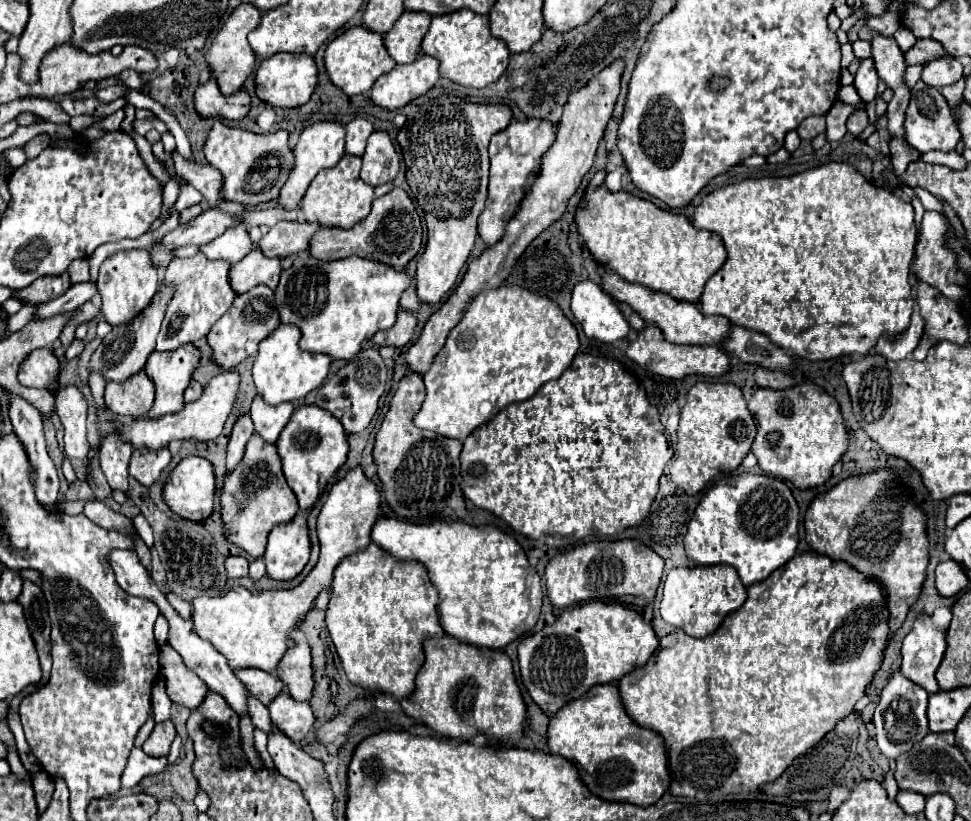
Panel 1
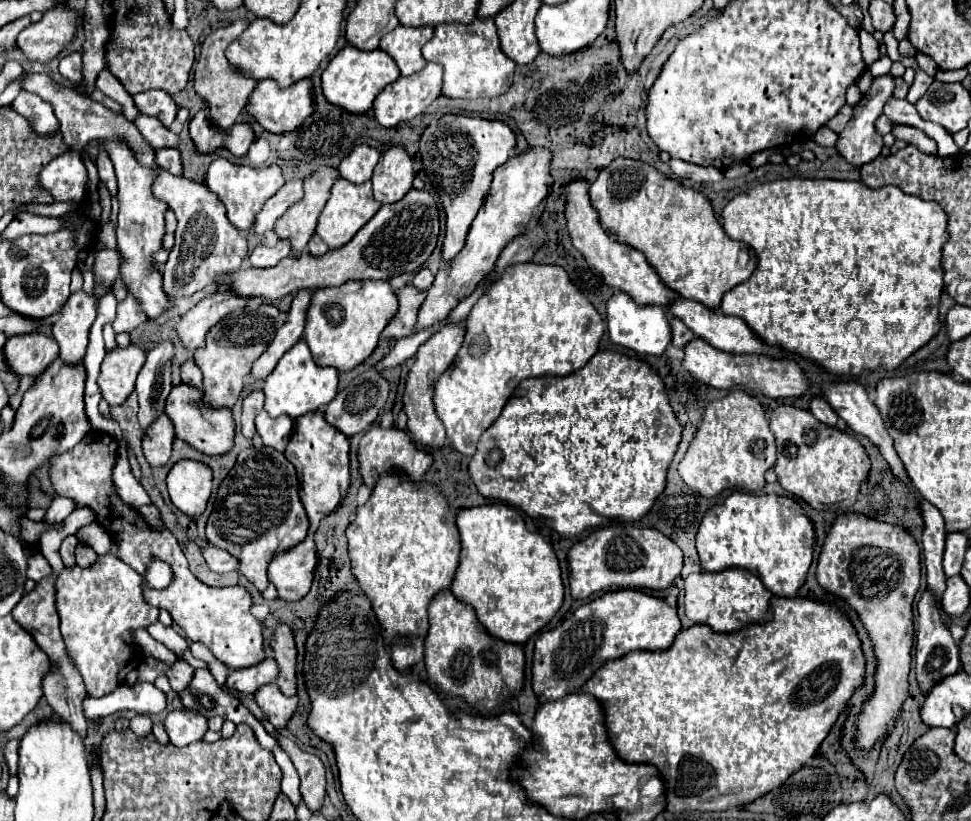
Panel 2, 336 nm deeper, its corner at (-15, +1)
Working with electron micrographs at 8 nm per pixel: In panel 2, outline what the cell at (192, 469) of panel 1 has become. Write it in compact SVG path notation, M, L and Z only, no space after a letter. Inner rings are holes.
M177 461L167 475L171 503L191 519L197 519L211 495L211 469L199 461Z

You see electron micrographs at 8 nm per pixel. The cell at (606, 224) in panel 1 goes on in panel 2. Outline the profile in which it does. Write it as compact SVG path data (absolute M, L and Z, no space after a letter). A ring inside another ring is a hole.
M625 157L615 159L609 167L601 169L599 177L591 183L589 195L595 211L599 213L599 221L603 229L615 235L619 243L639 249L647 257L649 265L657 271L659 279L669 289L673 289L679 297L693 299L715 309L721 305L723 295L731 291L737 283L749 279L757 267L759 259L755 251L747 243L733 241L725 235L723 227L715 219L711 201L703 193L691 187L683 187L679 181L663 175L661 171L657 171L653 165L645 161L635 161Z

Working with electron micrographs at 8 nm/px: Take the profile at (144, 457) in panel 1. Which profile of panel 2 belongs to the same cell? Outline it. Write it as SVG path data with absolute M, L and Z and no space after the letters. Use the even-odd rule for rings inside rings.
M163 413L143 435L143 453L151 467L161 467L169 461L173 439L173 423Z

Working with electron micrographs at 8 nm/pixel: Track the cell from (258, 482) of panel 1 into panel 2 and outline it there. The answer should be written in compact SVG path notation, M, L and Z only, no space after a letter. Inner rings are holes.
M265 445L241 451L235 467L219 485L213 515L209 515L209 521L207 521L207 541L219 549L229 551L235 559L239 559L237 571L245 575L259 591L265 591L269 585L269 579L267 579L269 561L277 553L287 551L297 543L301 543L307 535L307 529L309 529L309 521L307 521L303 503L299 499L297 473L295 473L295 467L285 459L285 455Z

